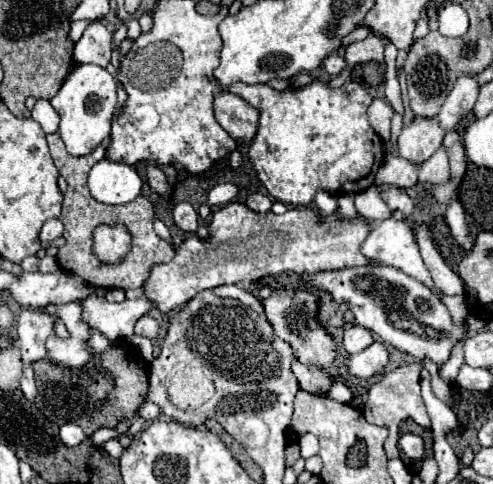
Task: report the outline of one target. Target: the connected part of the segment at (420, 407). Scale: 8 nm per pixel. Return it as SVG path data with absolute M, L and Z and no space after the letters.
M414 362L414 364L408 364L408 366L402 366L402 368L396 368L394 372L386 374L376 386L370 388L368 392L368 402L364 406L364 418L370 422L370 424L376 424L376 426L386 426L388 428L388 438L384 442L384 450L386 450L386 456L388 458L400 458L400 450L396 448L396 436L400 434L398 432L398 424L406 418L412 418L414 422L418 422L420 426L424 428L430 428L430 416L426 414L426 408L424 408L424 402L422 402L422 396L420 396L420 362Z

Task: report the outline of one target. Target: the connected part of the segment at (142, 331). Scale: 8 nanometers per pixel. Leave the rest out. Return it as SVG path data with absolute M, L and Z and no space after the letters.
M148 314L148 316L142 316L138 322L136 322L136 334L140 334L140 336L146 336L146 338L154 338L156 334L158 334L158 330L160 330L160 326L158 326L158 322Z

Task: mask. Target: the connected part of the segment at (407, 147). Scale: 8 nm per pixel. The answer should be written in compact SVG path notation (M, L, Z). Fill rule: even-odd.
M414 118L398 136L396 156L412 164L422 164L442 146L444 134L446 132L436 124L436 118Z

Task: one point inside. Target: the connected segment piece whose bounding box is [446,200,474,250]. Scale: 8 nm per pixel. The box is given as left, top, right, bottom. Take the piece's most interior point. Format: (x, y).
(454, 215)

